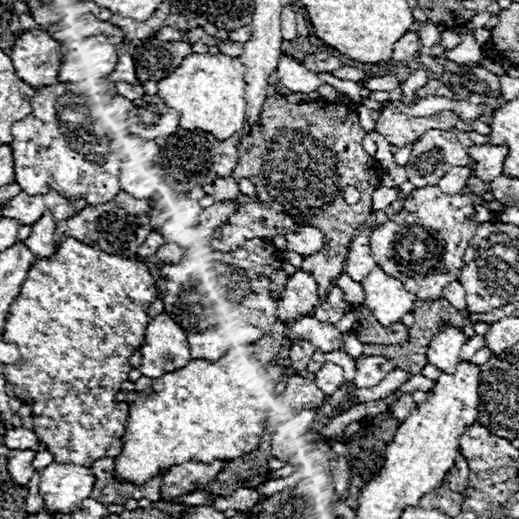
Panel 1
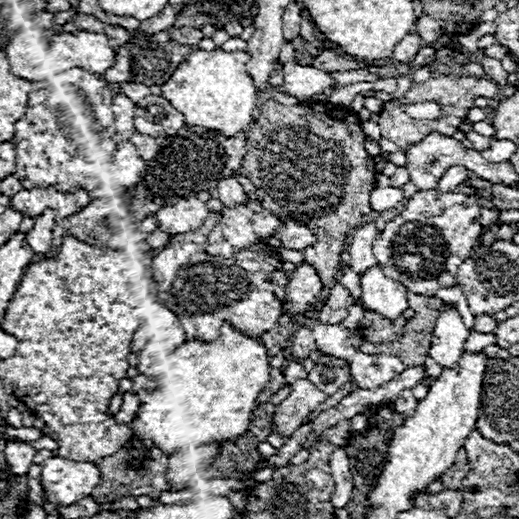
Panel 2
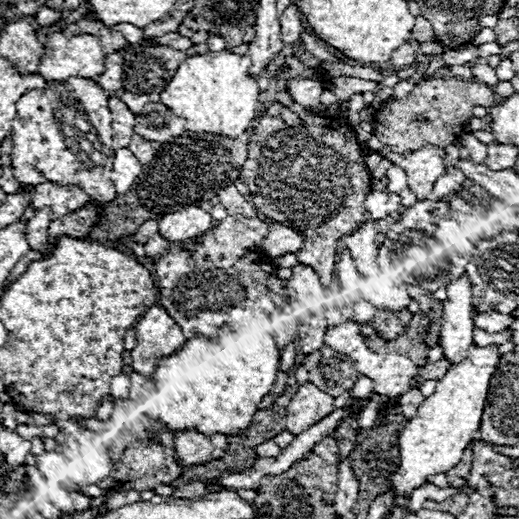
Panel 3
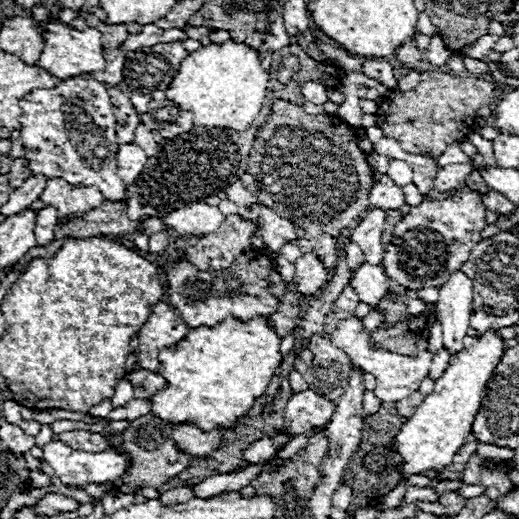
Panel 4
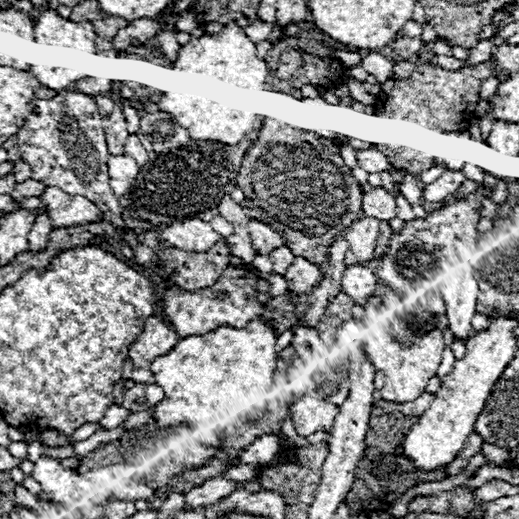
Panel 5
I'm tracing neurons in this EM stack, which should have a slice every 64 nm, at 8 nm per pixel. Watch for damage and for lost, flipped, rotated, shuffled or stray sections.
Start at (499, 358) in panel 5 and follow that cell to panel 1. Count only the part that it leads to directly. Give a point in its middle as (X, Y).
(425, 448)

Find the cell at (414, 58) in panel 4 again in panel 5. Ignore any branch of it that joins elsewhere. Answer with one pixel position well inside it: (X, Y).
(407, 47)

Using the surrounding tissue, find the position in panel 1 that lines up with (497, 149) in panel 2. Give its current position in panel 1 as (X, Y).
(496, 147)

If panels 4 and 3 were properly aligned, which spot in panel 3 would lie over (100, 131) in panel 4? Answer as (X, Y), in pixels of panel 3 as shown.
(96, 134)

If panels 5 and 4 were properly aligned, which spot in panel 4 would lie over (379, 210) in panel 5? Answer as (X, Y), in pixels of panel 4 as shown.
(388, 196)

